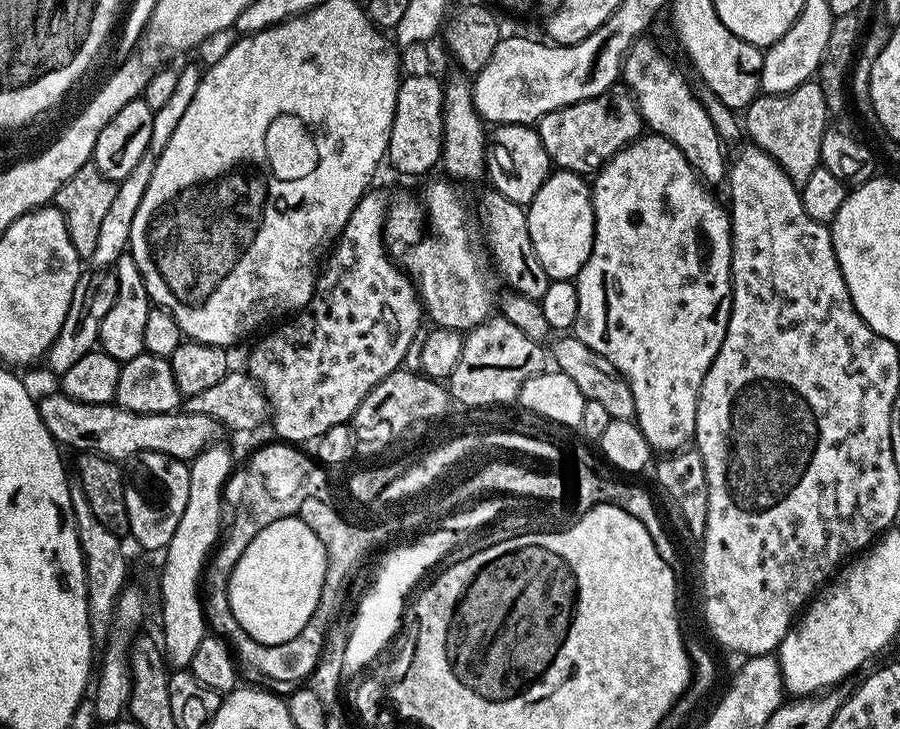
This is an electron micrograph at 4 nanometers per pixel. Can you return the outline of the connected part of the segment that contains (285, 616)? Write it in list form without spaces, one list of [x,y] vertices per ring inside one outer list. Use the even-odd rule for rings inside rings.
[[[299,515],[287,516],[278,522],[270,522],[254,536],[245,552],[238,559],[228,582],[229,606],[237,619],[238,626],[246,630],[249,638],[260,646],[290,643],[310,621],[319,604],[320,595],[326,582],[326,562],[328,555],[318,542],[308,520],[300,520]]]

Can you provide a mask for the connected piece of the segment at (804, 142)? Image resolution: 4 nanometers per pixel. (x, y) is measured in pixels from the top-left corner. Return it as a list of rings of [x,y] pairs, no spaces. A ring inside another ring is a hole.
[[[809,82],[789,92],[774,94],[773,96],[761,94],[748,105],[742,116],[743,131],[746,136],[752,139],[749,141],[755,147],[761,148],[766,154],[770,154],[770,158],[774,158],[774,162],[778,162],[778,166],[782,166],[784,173],[798,186],[804,184],[806,178],[810,178],[810,174],[814,174],[816,168],[821,167],[822,138],[824,133],[829,131],[830,124],[828,123],[830,123],[828,107],[819,83],[816,82]]]

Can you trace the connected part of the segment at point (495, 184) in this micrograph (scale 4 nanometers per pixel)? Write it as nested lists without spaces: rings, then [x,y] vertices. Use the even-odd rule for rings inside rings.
[[[501,124],[491,129],[486,140],[484,153],[486,180],[491,187],[502,193],[510,202],[521,206],[532,203],[534,194],[542,190],[542,182],[553,171],[552,159],[546,154],[546,146],[542,146],[542,138],[535,127],[527,124]]]

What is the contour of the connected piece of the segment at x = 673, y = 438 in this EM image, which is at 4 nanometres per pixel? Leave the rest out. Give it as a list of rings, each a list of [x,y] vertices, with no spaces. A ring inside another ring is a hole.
[[[655,134],[641,135],[639,140],[626,145],[618,154],[605,162],[604,167],[595,173],[590,184],[592,190],[592,209],[594,210],[594,238],[592,249],[582,266],[580,275],[574,283],[578,290],[578,318],[574,325],[574,334],[590,350],[602,354],[624,375],[630,390],[634,394],[636,425],[642,430],[646,442],[653,453],[671,454],[687,449],[696,439],[696,407],[706,370],[714,362],[726,334],[726,326],[732,309],[732,222],[730,212],[712,197],[713,189],[697,176],[696,171],[686,162],[682,150],[674,146],[664,136]]]

